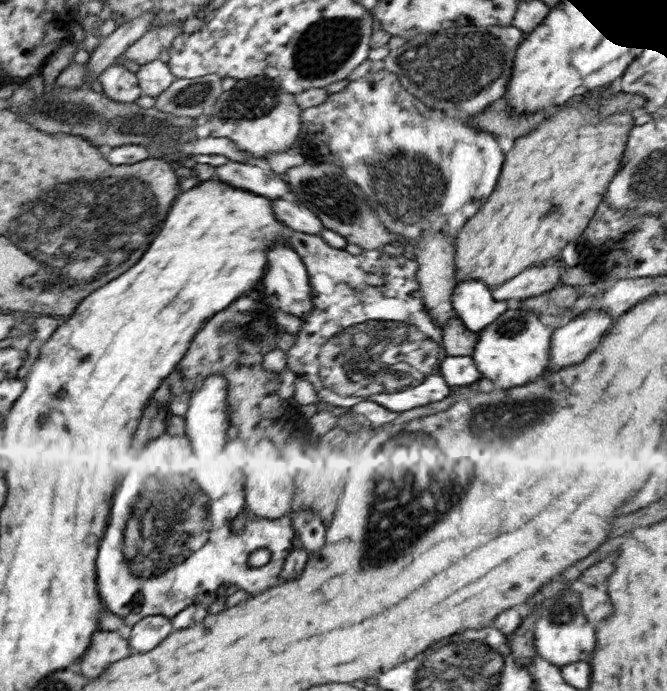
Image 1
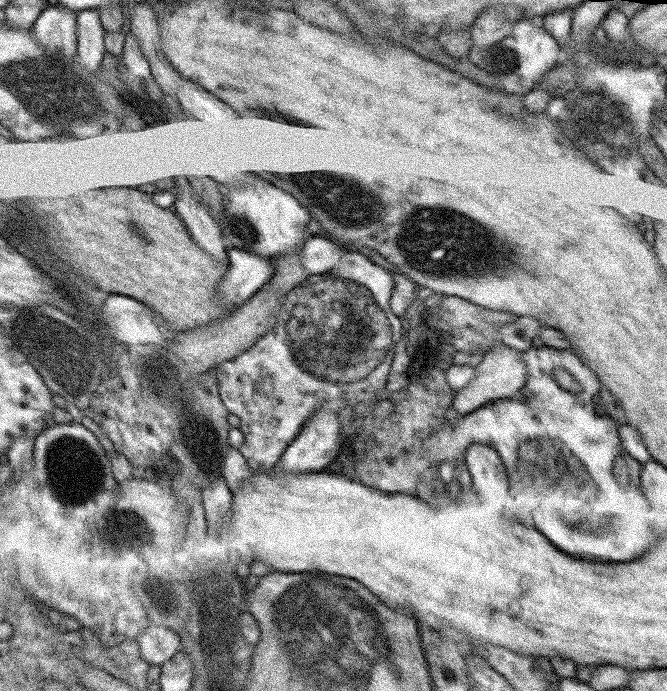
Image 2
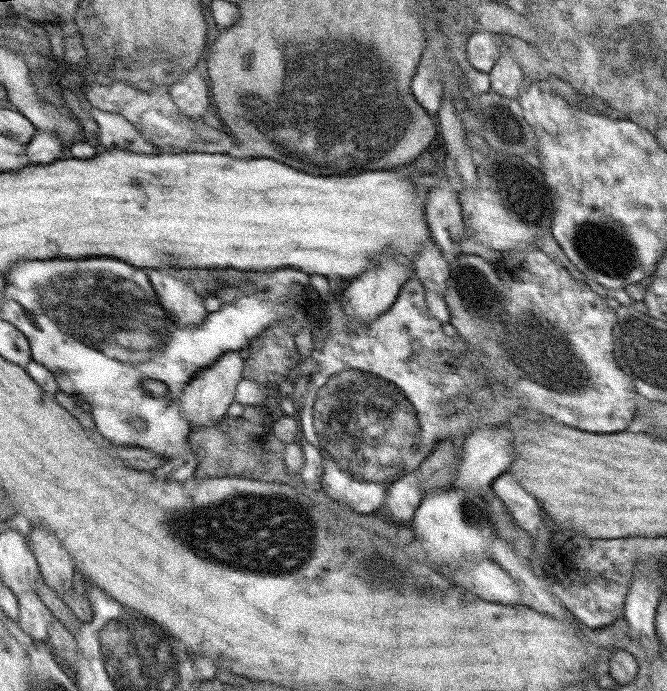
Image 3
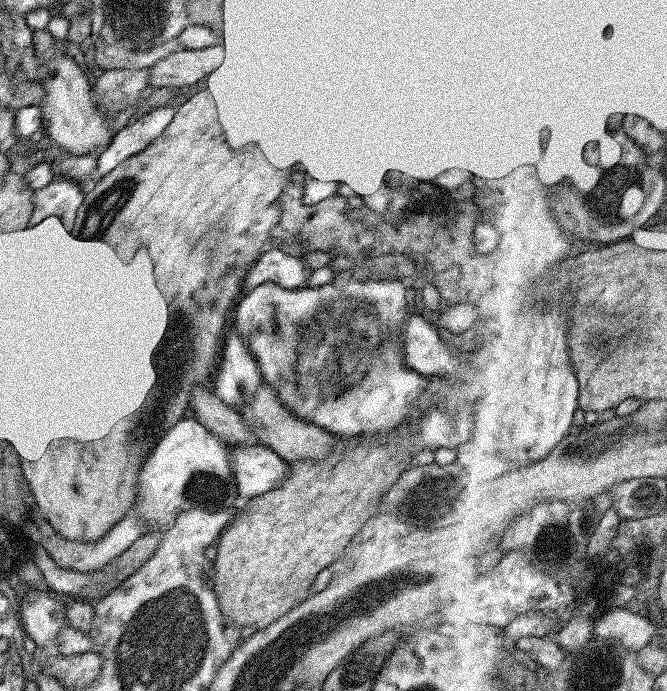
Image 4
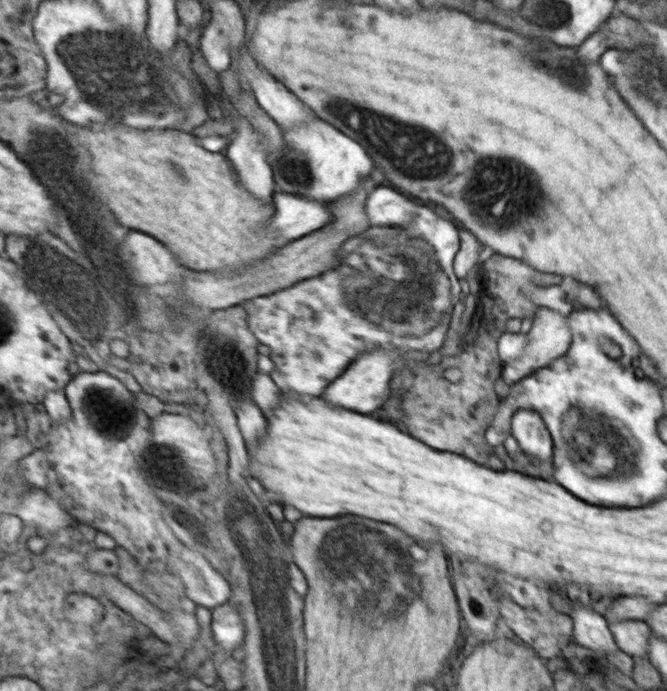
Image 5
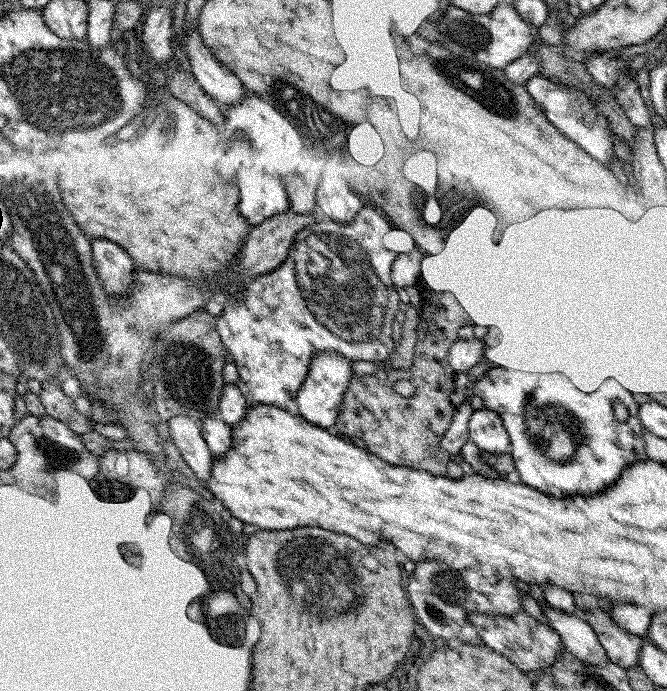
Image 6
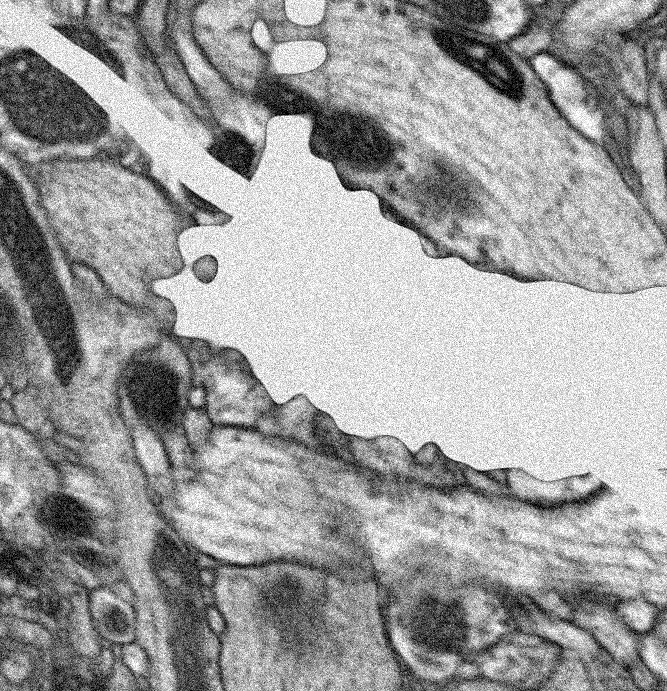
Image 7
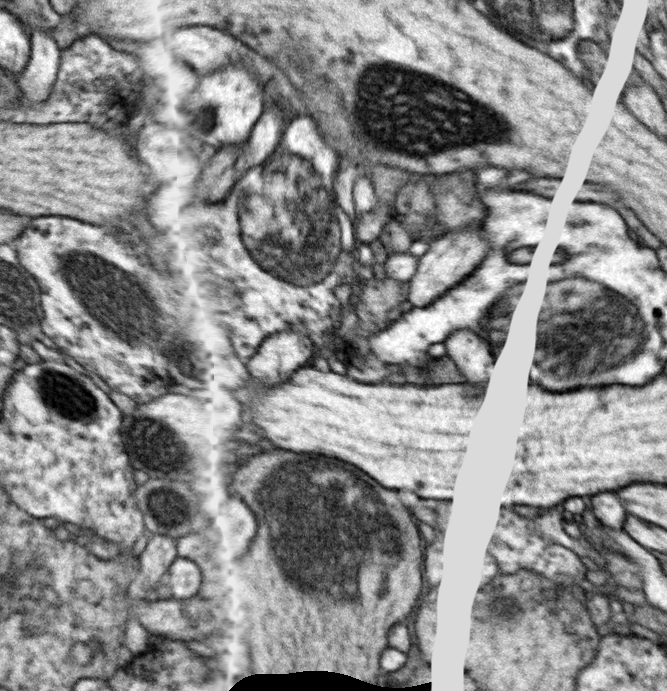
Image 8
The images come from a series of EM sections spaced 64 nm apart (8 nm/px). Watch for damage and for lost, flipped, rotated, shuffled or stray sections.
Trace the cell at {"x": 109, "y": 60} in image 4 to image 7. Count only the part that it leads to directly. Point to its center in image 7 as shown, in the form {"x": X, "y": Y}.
{"x": 665, "y": 122}

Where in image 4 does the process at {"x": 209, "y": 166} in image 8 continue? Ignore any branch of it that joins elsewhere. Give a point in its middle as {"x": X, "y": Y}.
{"x": 224, "y": 421}

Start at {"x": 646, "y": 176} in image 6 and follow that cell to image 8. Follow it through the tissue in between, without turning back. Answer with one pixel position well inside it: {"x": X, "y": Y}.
{"x": 642, "y": 103}

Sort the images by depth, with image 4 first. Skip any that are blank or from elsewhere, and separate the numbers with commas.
4, 7, 6, 5, 2, 1, 3, 8

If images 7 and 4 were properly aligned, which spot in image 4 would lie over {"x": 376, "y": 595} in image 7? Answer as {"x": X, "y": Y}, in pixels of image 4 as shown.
{"x": 590, "y": 252}

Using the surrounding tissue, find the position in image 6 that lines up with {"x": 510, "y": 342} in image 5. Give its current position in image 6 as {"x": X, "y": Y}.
{"x": 461, "y": 350}

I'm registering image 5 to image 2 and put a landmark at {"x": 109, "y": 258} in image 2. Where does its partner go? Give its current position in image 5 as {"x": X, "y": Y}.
{"x": 135, "y": 194}

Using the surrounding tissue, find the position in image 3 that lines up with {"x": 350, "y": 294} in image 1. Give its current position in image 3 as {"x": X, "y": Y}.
{"x": 405, "y": 350}

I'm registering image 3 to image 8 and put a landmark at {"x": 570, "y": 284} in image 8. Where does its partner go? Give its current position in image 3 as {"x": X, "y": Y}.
{"x": 132, "y": 357}

